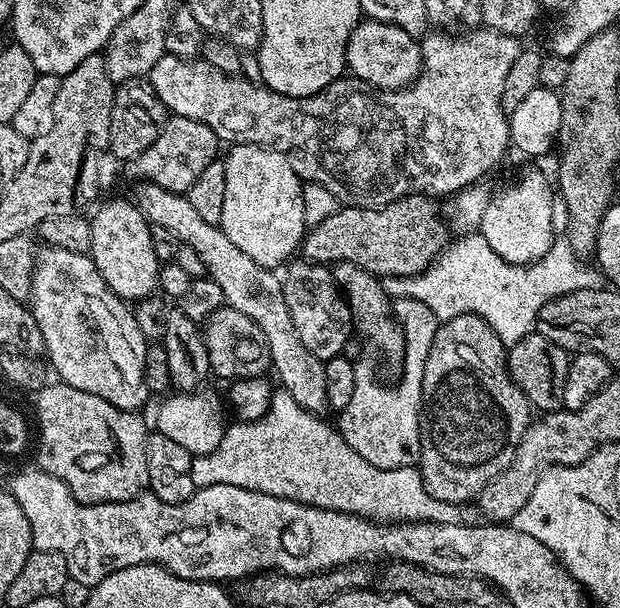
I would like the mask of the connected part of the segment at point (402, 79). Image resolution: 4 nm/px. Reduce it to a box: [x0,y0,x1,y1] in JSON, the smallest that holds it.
[344,19,420,91]

